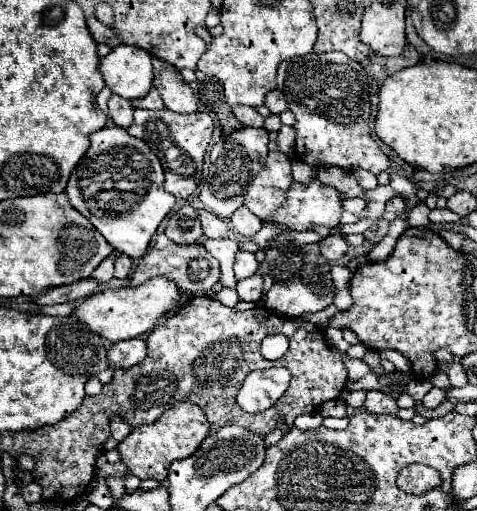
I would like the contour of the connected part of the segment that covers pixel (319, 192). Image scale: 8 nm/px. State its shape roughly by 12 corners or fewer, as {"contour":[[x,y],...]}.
{"contour":[[319,179],[293,181],[265,223],[293,231],[335,227],[343,205]]}

